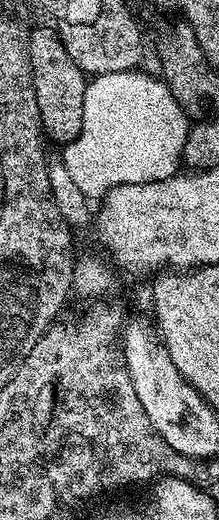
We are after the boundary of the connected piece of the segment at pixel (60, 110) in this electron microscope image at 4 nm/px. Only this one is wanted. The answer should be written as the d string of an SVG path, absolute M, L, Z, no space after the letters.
M40 24L35 28L36 31L33 29L29 33L29 54L40 113L40 128L49 143L67 144L78 136L78 132L82 132L82 108L88 82L84 71L78 68L78 64L74 64L74 60L70 60L70 52L66 52L55 30L47 24Z

